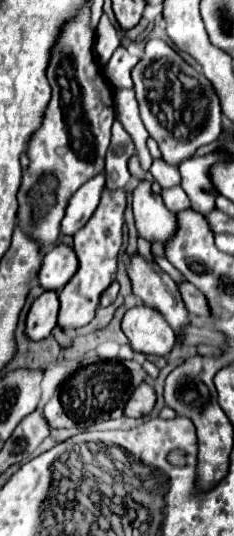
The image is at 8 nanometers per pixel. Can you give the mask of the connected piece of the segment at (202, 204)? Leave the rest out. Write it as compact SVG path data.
M207 154L201 158L189 158L179 164L181 172L181 186L187 192L187 196L193 202L193 210L199 214L207 214L211 208L215 208L215 194L209 194L207 190L213 188L209 180L209 166L217 160L217 154Z

